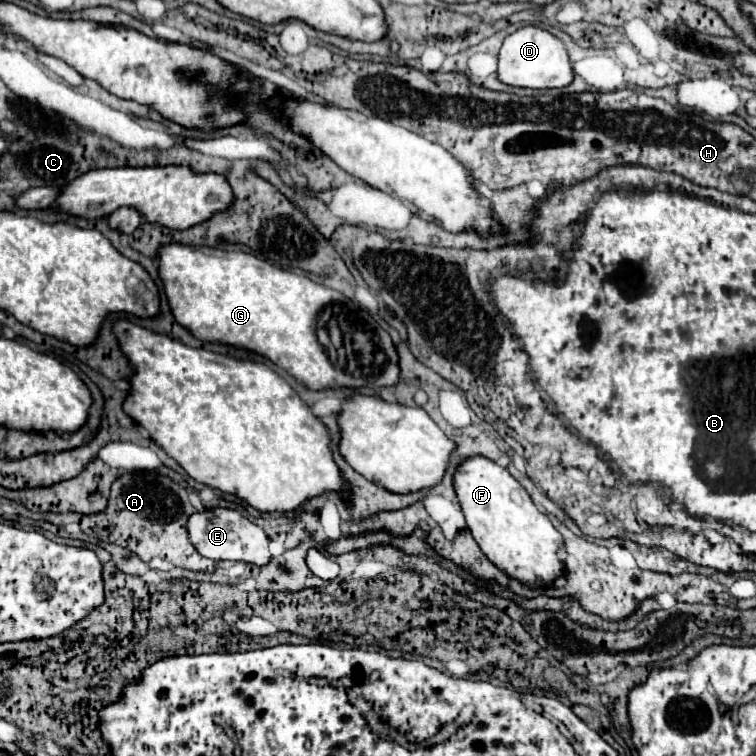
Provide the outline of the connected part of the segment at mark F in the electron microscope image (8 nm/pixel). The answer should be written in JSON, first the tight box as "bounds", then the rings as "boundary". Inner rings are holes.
{"bounds":[453,456,563,588],"boundary":[[[485,456],[465,458],[453,474],[453,488],[469,532],[495,566],[533,588],[541,588],[563,576],[563,562],[557,558],[557,548],[563,546],[561,534],[553,528],[547,514],[535,508],[525,488],[507,468]]]}

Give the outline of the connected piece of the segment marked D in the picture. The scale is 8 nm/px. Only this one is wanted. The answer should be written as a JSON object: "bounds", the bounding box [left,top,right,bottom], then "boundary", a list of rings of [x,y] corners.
{"bounds":[497,26,575,88],"boundary":[[[523,26],[505,38],[499,52],[497,74],[503,84],[523,88],[563,88],[569,86],[575,78],[565,44],[539,26]]]}

